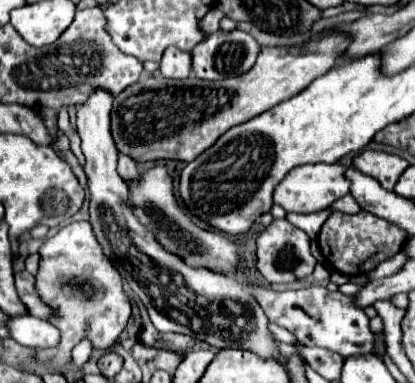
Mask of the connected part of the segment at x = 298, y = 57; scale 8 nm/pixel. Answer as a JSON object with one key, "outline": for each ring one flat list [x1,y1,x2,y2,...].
{"outline":[[329,34,319,42,303,46,263,48,253,70,219,82,193,76,187,80,169,80,161,76,139,80,113,100,111,134,115,146,121,154,139,164,149,160,191,162,213,146,229,128,299,94,315,78,331,70,341,60,347,46,349,40,343,34]]}

